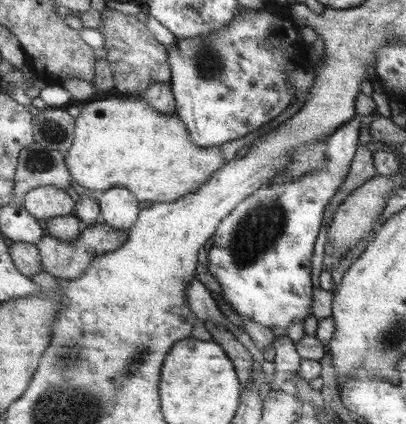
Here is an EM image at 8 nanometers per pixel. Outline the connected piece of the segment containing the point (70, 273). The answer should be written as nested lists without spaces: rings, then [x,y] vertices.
[[[105,222],[88,225],[74,240],[67,241],[55,236],[41,236],[36,246],[40,253],[43,270],[51,272],[58,278],[74,280],[86,273],[86,270],[97,257],[119,249],[128,239],[128,232],[111,227]]]

